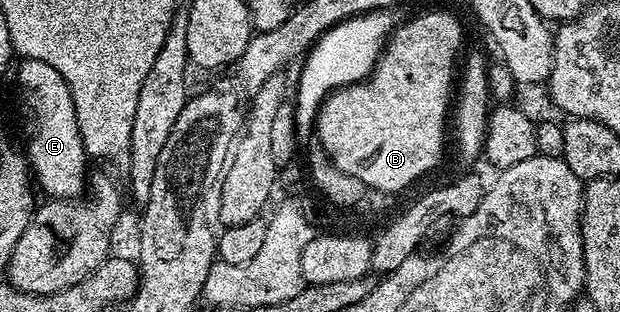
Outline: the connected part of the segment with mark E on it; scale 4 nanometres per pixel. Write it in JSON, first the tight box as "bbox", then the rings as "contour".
{"bbox":[16,59,86,200],"contour":[[[37,59],[19,60],[16,71],[16,83],[20,86],[20,95],[24,98],[24,103],[28,106],[28,115],[32,118],[32,132],[28,135],[28,151],[26,150],[26,158],[31,174],[34,176],[35,182],[42,190],[52,199],[70,199],[75,200],[78,194],[86,187],[86,175],[84,179],[84,162],[86,156],[84,154],[84,146],[82,139],[78,133],[78,113],[74,109],[74,97],[70,93],[68,83],[62,77],[62,73],[58,73],[58,69],[54,69],[52,65],[46,65],[44,61]]]}

